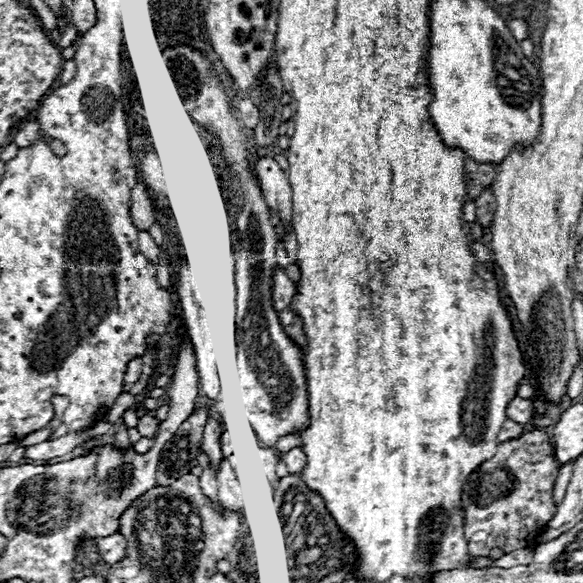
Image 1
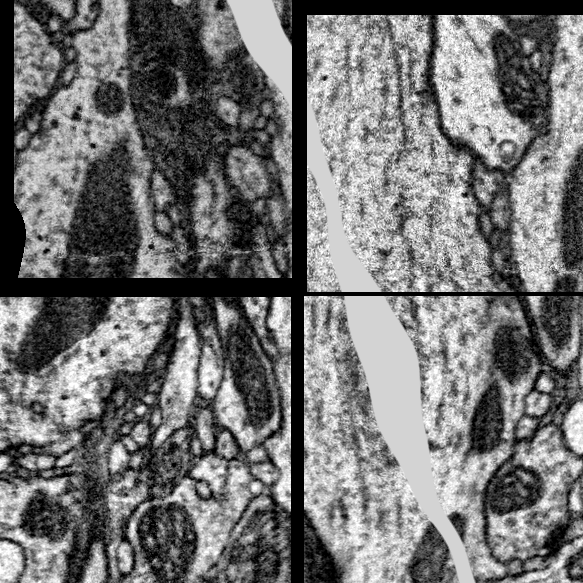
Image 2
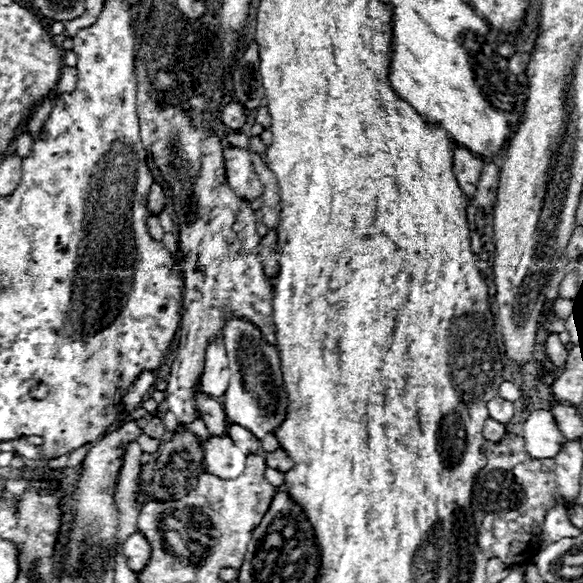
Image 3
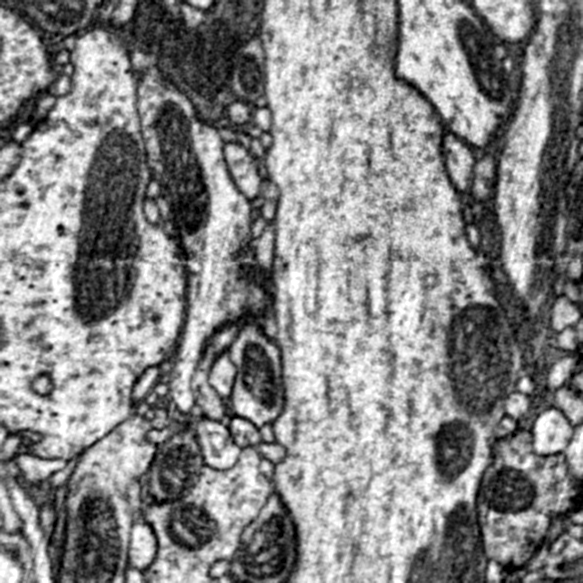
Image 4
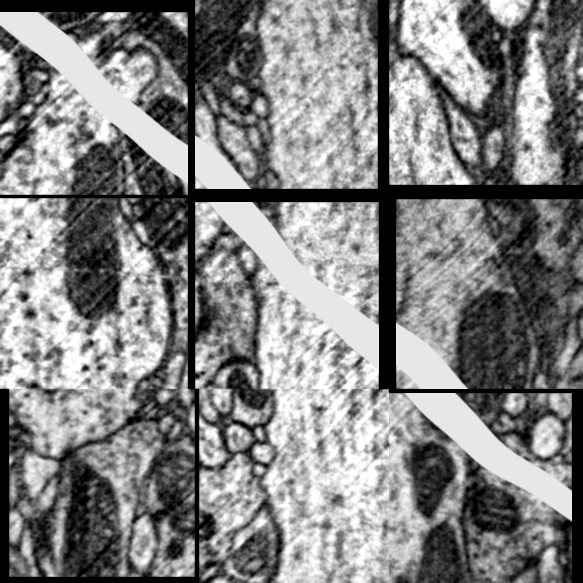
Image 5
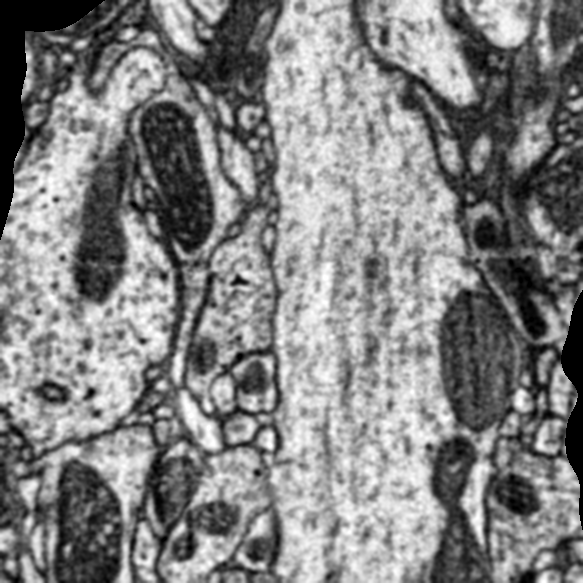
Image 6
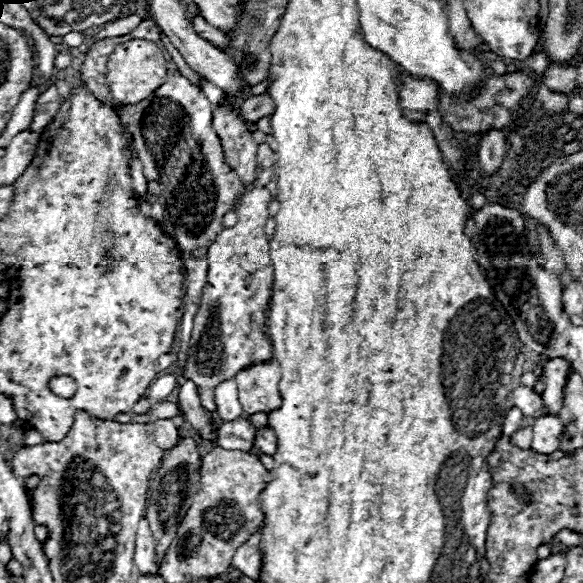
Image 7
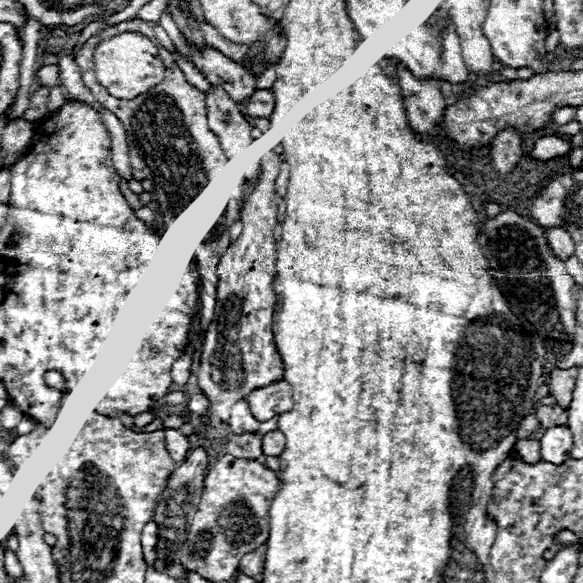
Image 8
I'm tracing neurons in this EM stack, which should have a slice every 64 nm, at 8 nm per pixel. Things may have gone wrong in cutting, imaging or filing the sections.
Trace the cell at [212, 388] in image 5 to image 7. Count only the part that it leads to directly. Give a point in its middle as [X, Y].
[227, 396]

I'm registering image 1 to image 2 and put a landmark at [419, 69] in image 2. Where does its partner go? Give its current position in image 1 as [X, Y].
[409, 64]

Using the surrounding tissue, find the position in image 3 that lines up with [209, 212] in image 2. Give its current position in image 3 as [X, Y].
[202, 222]

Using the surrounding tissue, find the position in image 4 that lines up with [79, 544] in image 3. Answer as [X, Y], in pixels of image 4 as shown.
[88, 542]

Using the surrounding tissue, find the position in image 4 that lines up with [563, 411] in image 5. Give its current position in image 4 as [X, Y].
[567, 410]

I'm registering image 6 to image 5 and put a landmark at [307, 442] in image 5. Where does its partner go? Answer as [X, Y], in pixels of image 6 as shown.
[317, 430]

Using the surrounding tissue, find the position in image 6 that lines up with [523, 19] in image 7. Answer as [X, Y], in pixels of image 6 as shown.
[518, 12]

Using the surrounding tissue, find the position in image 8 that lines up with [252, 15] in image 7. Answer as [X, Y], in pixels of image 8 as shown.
[250, 13]

